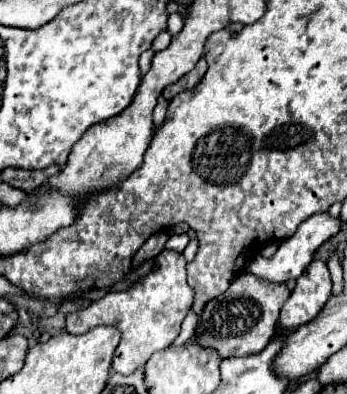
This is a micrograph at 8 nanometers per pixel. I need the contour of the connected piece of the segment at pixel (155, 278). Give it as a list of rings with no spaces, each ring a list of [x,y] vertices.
[[[164,249],[156,257],[156,269],[150,271],[140,285],[134,285],[128,291],[110,291],[102,299],[94,301],[90,307],[76,311],[76,313],[70,313],[66,317],[66,331],[72,333],[72,335],[80,335],[80,333],[90,331],[96,325],[114,325],[122,333],[122,339],[116,347],[116,353],[114,353],[114,359],[112,359],[112,369],[120,375],[130,375],[132,371],[136,371],[136,367],[144,365],[144,361],[148,361],[148,357],[152,353],[166,349],[178,337],[180,325],[182,325],[186,313],[190,311],[192,301],[194,301],[194,289],[186,283],[186,261],[184,261],[184,257],[176,251]]]

